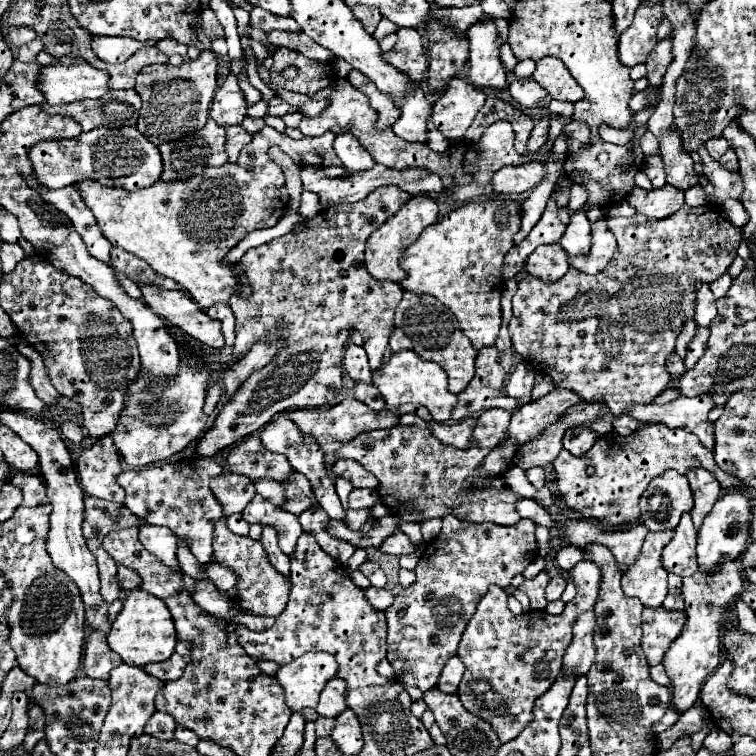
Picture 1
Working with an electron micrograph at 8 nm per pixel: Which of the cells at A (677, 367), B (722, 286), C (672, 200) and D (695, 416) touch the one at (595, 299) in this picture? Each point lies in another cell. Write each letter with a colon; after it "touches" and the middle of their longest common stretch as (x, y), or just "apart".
A: touches (666, 364)
B: touches (717, 277)
C: touches (668, 214)
D: touches (637, 402)

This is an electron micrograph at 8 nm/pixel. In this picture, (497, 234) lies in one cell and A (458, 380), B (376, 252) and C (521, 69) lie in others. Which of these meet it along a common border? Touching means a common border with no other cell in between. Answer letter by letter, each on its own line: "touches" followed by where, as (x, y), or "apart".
A: touches (451, 312)
B: touches (411, 245)
C: apart

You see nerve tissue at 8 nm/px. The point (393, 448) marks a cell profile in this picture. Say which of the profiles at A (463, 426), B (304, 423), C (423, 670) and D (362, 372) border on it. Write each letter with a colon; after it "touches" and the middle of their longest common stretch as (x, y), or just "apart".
A: touches (453, 445)
B: touches (363, 433)
C: touches (479, 522)
D: apart

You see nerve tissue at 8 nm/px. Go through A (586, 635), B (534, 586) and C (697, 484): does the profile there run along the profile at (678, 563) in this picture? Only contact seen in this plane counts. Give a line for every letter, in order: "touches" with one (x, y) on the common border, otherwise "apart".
A: apart
B: apart
C: touches (692, 521)

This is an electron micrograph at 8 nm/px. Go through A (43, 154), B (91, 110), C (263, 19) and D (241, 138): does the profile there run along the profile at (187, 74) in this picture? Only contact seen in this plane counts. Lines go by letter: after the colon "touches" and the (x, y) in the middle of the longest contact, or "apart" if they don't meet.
A: touches (146, 137)
B: touches (141, 104)
C: apart
D: apart

